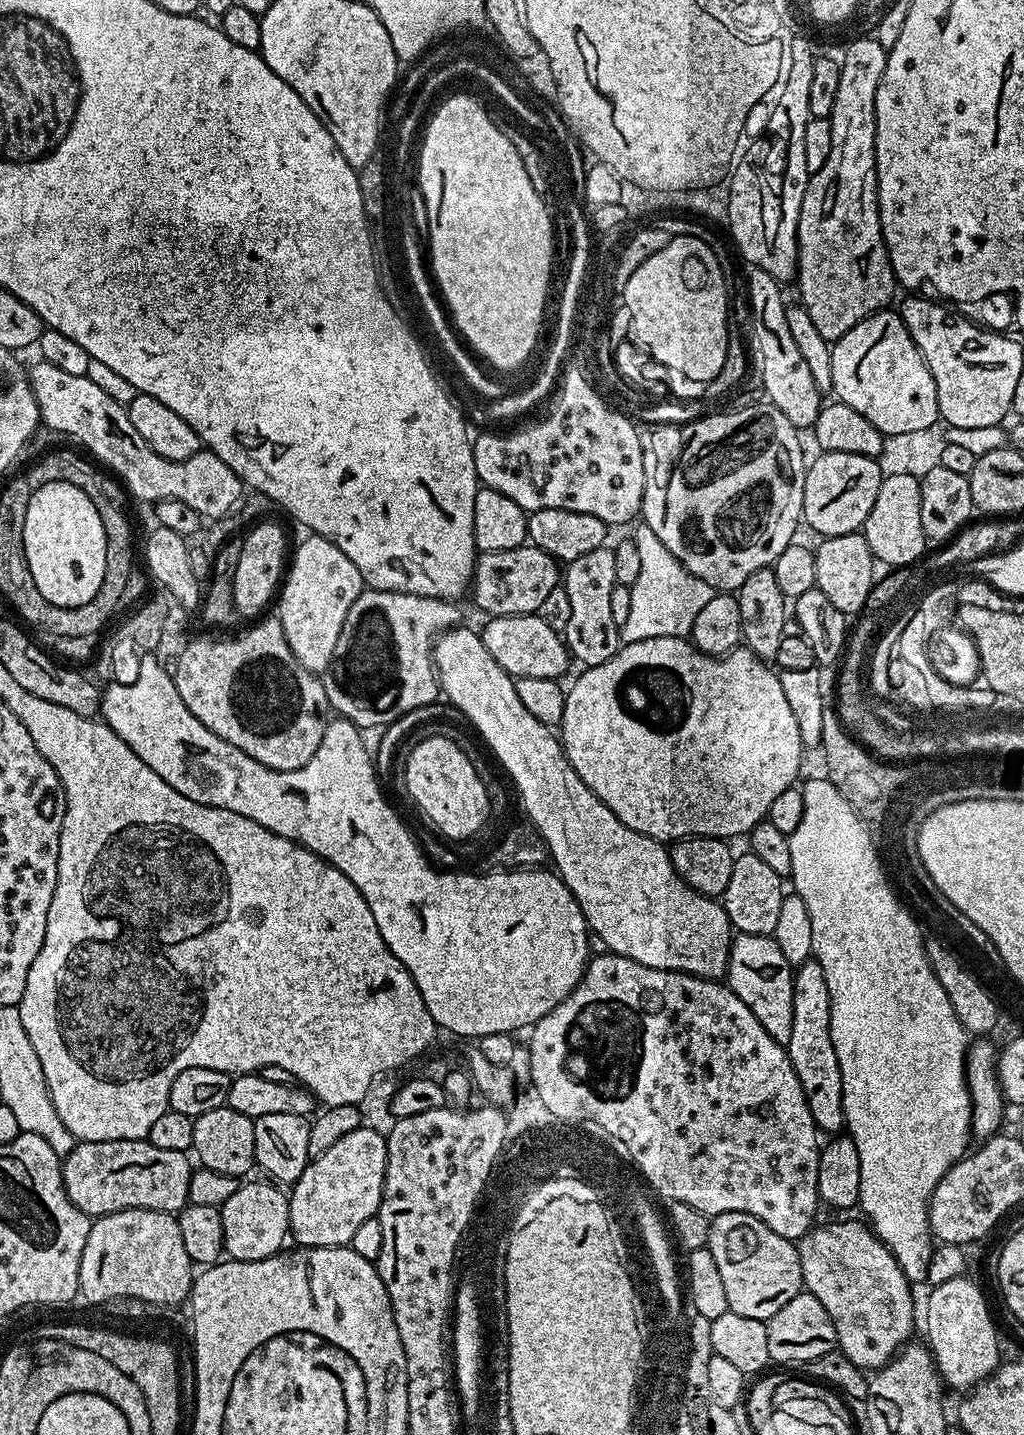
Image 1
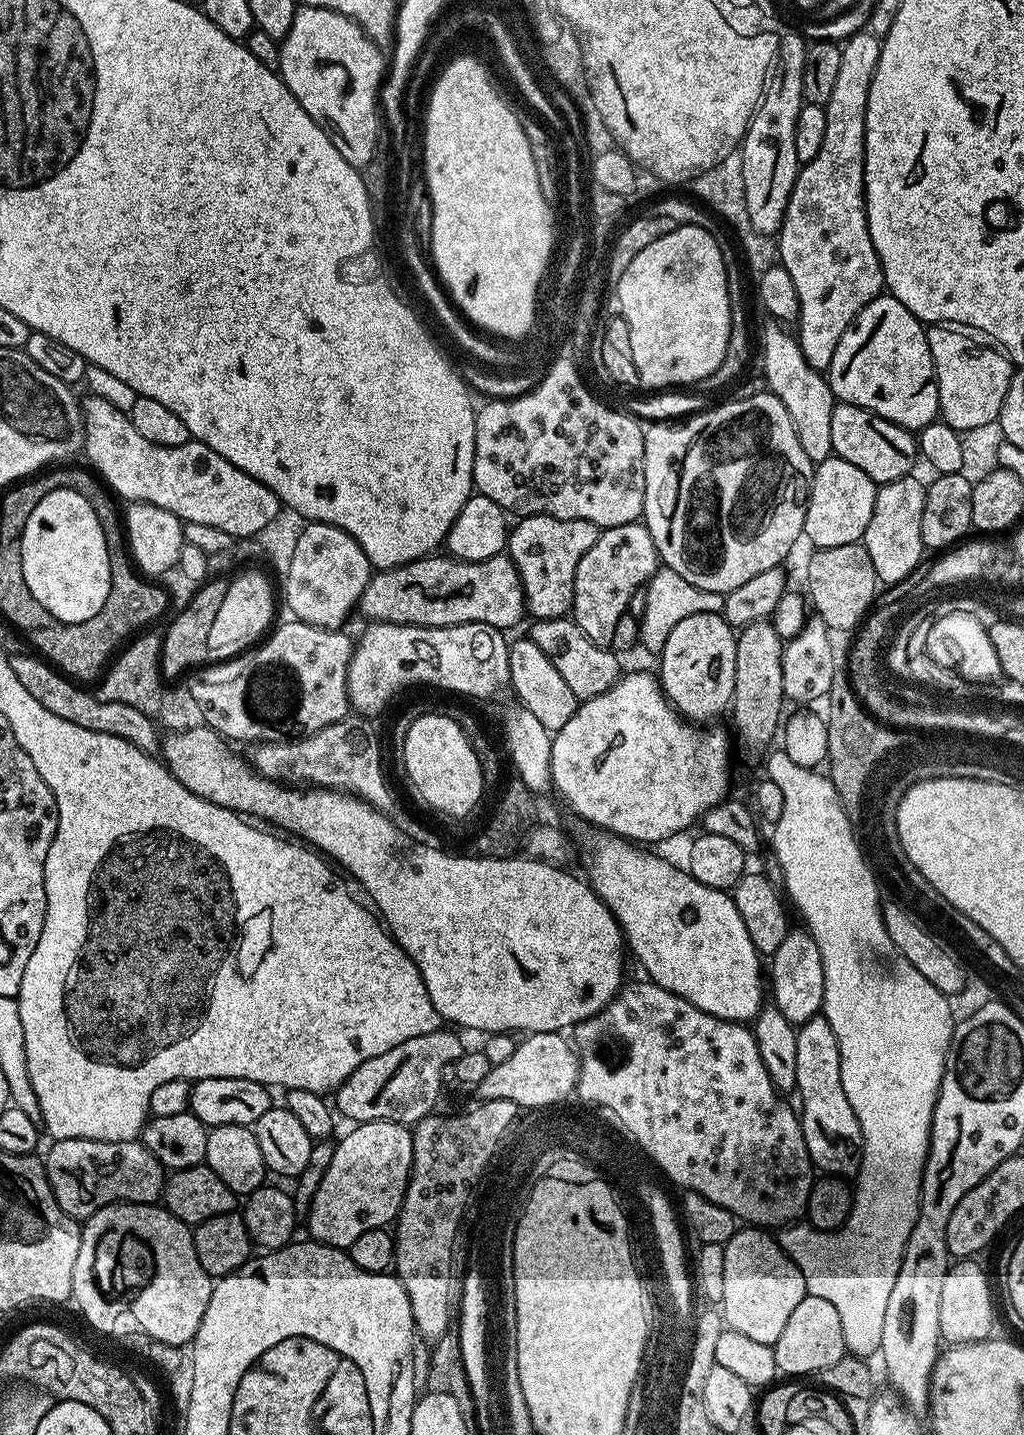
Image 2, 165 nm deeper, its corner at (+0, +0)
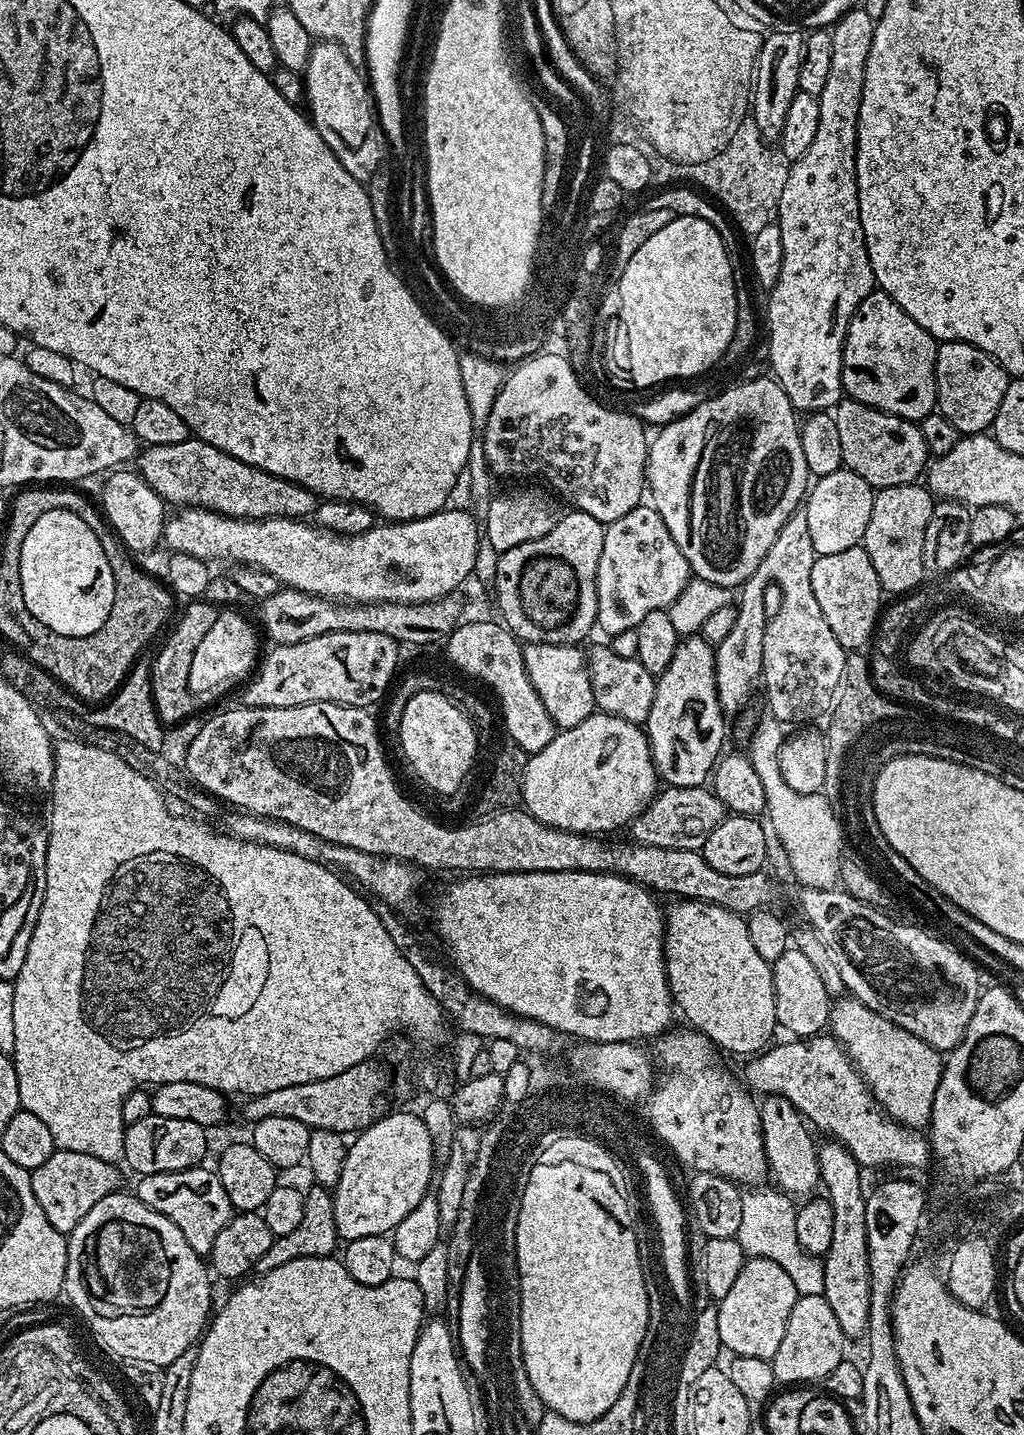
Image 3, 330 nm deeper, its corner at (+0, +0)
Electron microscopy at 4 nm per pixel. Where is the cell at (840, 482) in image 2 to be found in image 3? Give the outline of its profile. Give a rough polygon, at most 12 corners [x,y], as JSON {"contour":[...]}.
{"contour":[[845,467],[809,487],[817,556],[863,541],[874,489]]}

